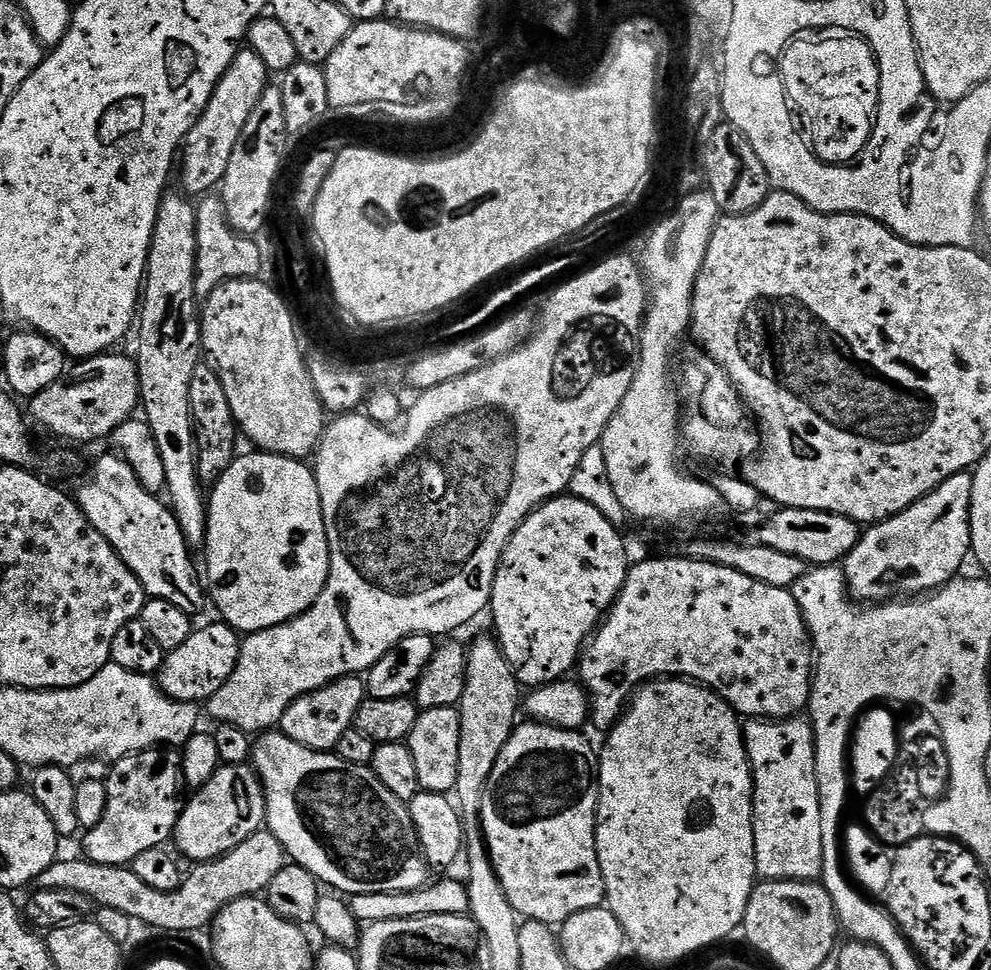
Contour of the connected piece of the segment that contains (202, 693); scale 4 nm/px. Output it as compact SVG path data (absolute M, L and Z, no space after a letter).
M223 622L208 624L205 628L197 627L182 642L182 646L171 649L165 655L164 667L160 669L158 678L161 687L175 701L206 702L234 674L234 666L240 657L241 637L235 628Z

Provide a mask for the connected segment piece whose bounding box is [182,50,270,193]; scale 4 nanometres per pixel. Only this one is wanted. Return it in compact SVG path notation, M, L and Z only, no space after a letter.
M241 50L236 53L234 62L230 62L226 74L218 82L206 110L184 139L182 164L184 160L184 184L189 188L189 193L208 192L223 181L226 166L230 166L230 154L234 154L234 146L242 134L242 126L246 126L246 118L250 118L254 106L258 106L258 98L262 98L264 89L269 87L268 79L269 70L256 52Z

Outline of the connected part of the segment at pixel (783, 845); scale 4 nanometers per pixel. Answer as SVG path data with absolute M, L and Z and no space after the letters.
M752 718L743 725L752 763L756 874L761 881L816 882L824 870L822 806L816 773L816 733L804 718Z

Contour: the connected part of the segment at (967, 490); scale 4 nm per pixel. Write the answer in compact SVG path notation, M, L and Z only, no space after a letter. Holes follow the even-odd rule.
M971 471L954 474L929 496L892 517L890 522L871 525L846 556L851 595L860 596L865 588L876 599L873 601L888 602L895 597L892 596L895 592L924 594L957 579L972 546L968 517L972 505L972 478ZM864 572L868 575L865 580Z

